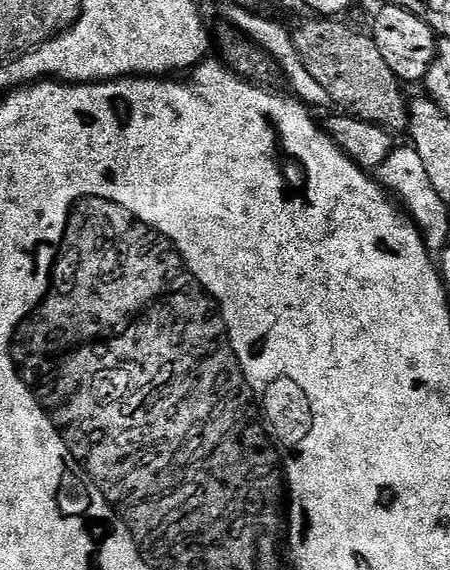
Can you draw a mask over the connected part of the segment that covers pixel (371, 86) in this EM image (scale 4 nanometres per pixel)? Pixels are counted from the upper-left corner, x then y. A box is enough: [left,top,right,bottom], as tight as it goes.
[291,16,409,132]

